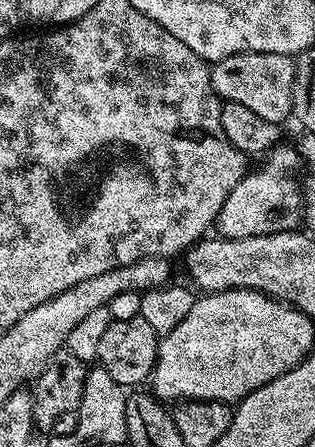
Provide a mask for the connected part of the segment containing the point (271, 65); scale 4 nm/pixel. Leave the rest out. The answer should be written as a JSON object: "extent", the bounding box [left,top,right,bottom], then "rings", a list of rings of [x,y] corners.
{"extent":[211,53,295,125],"rings":[[[238,53],[211,64],[212,87],[224,103],[246,105],[263,120],[280,125],[293,114],[295,67],[295,58],[282,53]]]}

